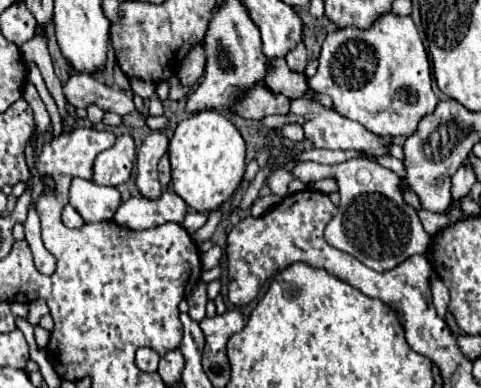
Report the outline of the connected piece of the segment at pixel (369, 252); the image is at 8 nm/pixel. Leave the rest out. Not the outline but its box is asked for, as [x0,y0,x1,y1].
[291,157,431,271]

